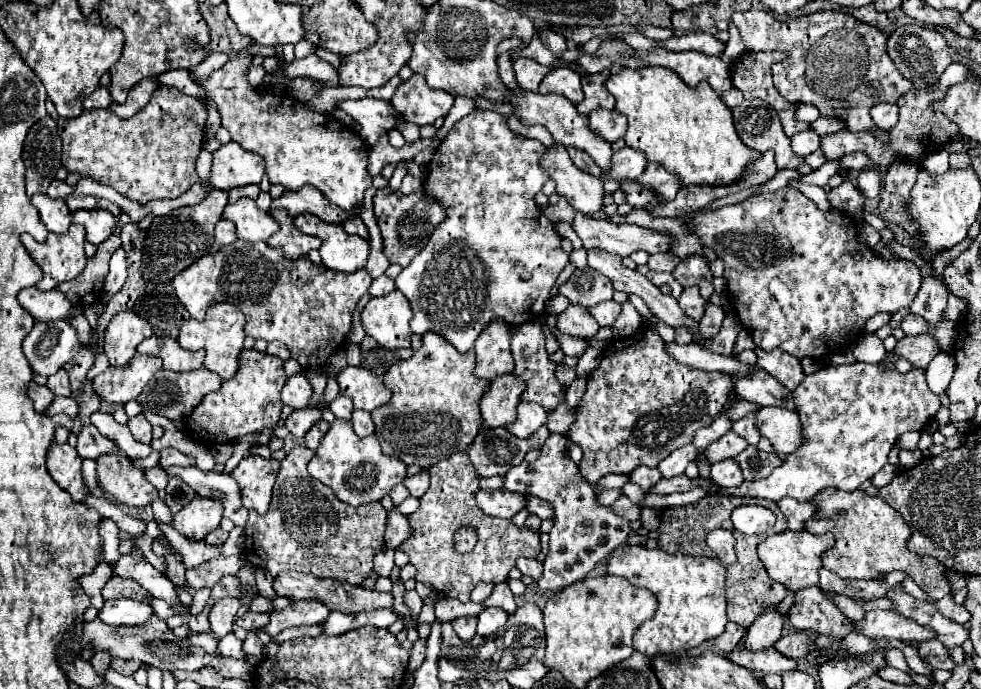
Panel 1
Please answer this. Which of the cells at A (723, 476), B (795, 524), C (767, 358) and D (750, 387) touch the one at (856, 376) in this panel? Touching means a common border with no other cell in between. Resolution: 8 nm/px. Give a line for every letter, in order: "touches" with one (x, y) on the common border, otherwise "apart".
A: touches (735, 486)
B: touches (795, 499)
C: touches (799, 383)
D: touches (793, 401)

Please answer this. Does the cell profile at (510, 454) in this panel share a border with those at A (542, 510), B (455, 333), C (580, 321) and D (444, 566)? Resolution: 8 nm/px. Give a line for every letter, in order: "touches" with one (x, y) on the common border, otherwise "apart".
A: apart
B: apart
C: apart
D: touches (473, 464)

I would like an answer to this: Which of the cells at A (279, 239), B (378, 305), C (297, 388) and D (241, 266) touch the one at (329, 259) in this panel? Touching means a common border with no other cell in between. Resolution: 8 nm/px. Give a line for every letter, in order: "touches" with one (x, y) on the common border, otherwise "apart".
A: touches (306, 234)
B: apart
C: apart
D: touches (341, 271)

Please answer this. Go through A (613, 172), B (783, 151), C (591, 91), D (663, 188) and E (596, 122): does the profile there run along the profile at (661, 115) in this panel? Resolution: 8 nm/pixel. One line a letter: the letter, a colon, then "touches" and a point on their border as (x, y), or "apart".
A: touches (638, 151)
B: touches (739, 135)
C: touches (612, 95)
D: touches (668, 171)
E: touches (626, 120)

